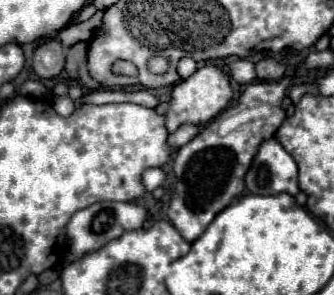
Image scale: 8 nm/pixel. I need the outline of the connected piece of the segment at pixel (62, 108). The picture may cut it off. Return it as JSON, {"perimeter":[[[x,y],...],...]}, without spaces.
{"perimeter":[[[63,96],[63,98],[55,98],[53,100],[53,108],[59,116],[70,116],[75,110],[75,104],[71,102],[69,96]]]}

